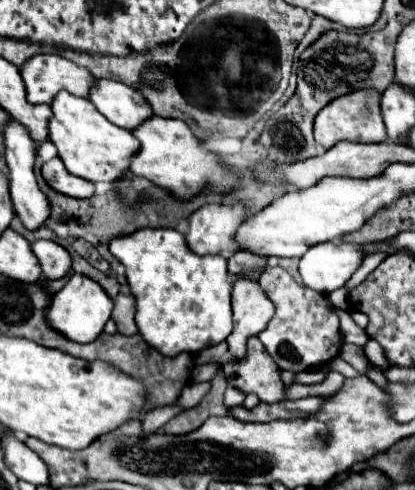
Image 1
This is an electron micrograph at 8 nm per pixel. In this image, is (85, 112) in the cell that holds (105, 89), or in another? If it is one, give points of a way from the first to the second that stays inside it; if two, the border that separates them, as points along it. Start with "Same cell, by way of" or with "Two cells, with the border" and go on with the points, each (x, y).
Two cells, with the border (89, 99), (104, 116), (108, 117), (110, 122), (113, 122), (120, 128), (124, 128), (124, 130), (131, 131)

